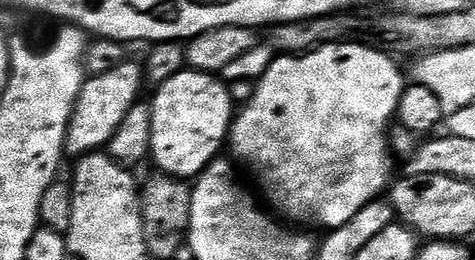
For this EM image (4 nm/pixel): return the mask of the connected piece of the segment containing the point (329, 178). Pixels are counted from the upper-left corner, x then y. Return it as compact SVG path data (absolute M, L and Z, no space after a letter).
M338 43L337 45L321 45L319 49L313 49L303 55L280 55L272 62L272 66L260 76L255 82L250 98L243 106L244 109L235 114L230 130L230 149L236 152L237 162L245 161L252 168L254 176L260 180L260 185L264 188L266 196L272 200L273 210L281 209L288 217L293 217L296 221L309 221L312 225L321 225L324 231L331 231L342 227L342 223L350 223L362 207L366 207L372 201L381 196L380 193L389 188L390 176L388 172L392 169L392 161L388 158L390 154L390 128L388 124L393 124L396 117L396 108L402 99L406 88L406 77L400 74L400 69L395 65L393 58L389 54L371 49L365 45L355 45L354 43Z

